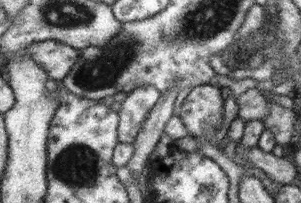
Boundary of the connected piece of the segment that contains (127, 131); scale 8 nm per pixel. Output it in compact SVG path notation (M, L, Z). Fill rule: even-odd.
M147 86L128 93L121 102L120 139L122 143L133 143L137 133L142 129L145 115L156 105L161 94L154 87Z

